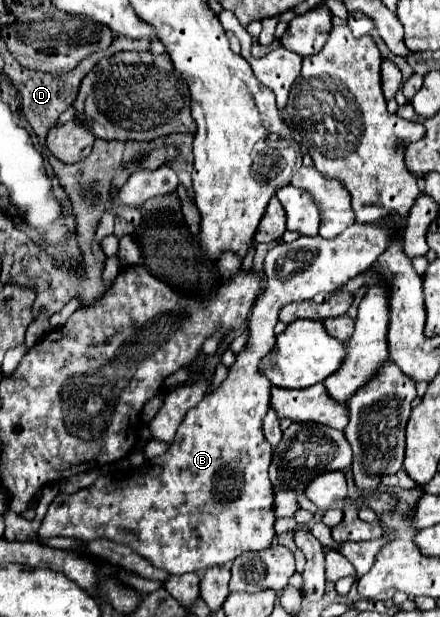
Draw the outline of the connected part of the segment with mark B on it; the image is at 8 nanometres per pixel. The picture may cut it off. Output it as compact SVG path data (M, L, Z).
M399 215L389 217L391 219L383 219L379 223L353 223L335 239L323 239L319 235L299 237L293 243L283 243L269 249L265 257L265 273L269 283L253 305L253 313L249 319L249 341L245 349L237 355L237 363L229 369L227 379L211 395L205 395L203 401L185 415L165 455L147 461L131 473L125 473L125 477L105 481L105 475L101 475L91 487L79 489L71 495L57 495L41 521L39 539L43 541L51 537L75 537L79 541L117 541L133 549L137 555L145 557L151 565L169 571L171 575L183 575L215 565L225 565L245 551L261 551L271 547L275 537L271 481L267 479L267 467L271 463L271 445L261 429L261 421L269 409L271 383L257 371L257 365L275 345L273 329L277 323L277 313L285 303L307 301L313 299L317 293L337 291L357 273L369 269L377 261L377 257L387 251L393 237L397 237L399 231L405 229L405 221Z

